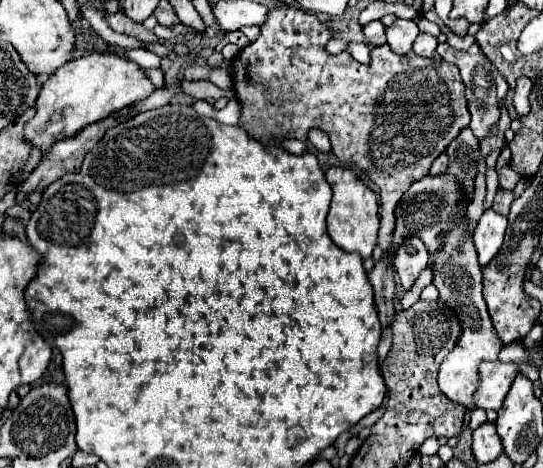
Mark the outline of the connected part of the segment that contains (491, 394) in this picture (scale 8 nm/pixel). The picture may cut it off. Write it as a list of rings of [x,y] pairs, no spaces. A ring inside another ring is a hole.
[[[488,361],[480,365],[480,383],[474,393],[474,403],[480,409],[494,409],[502,407],[502,401],[518,373],[516,363],[502,363],[502,361]]]

